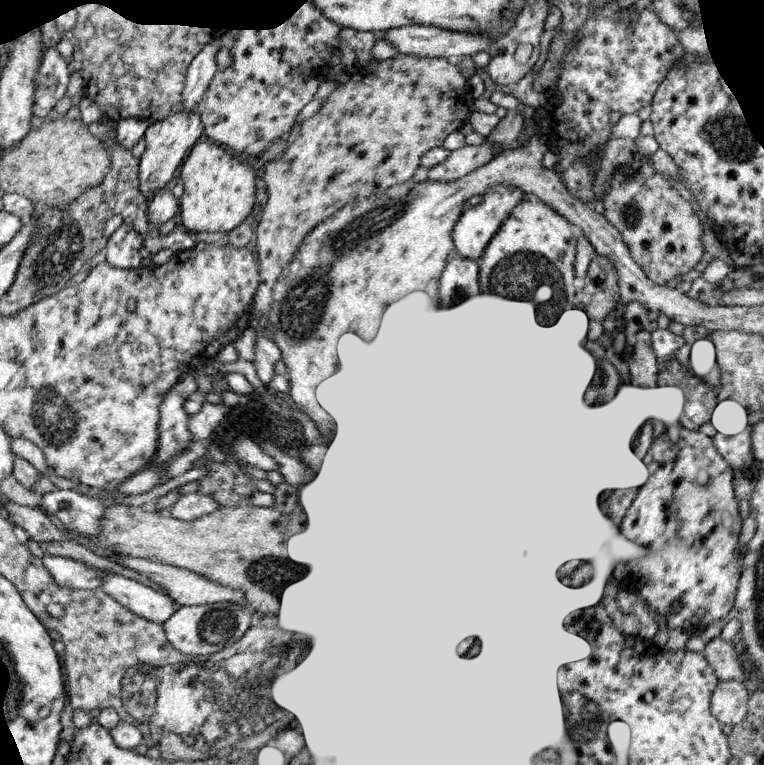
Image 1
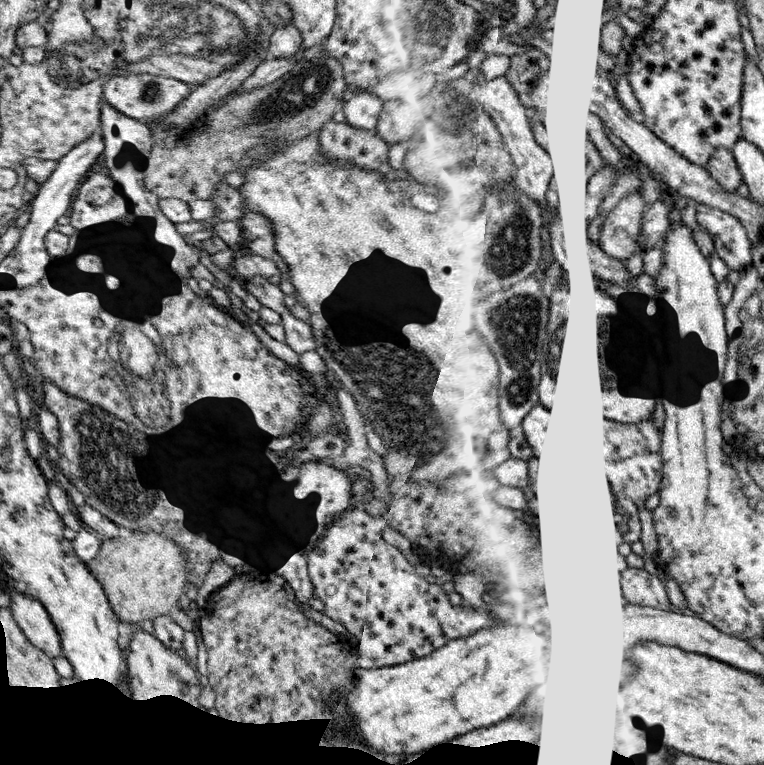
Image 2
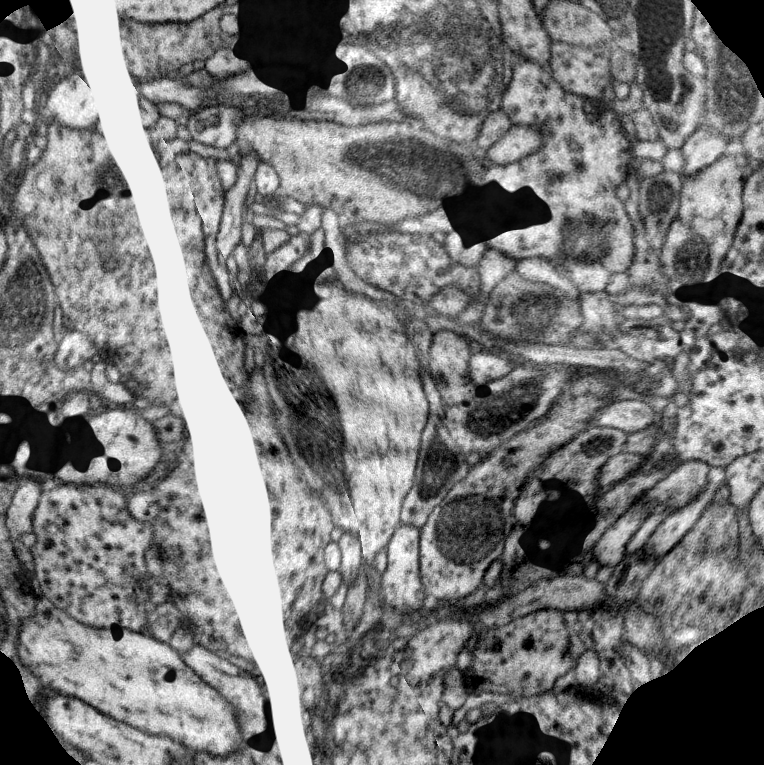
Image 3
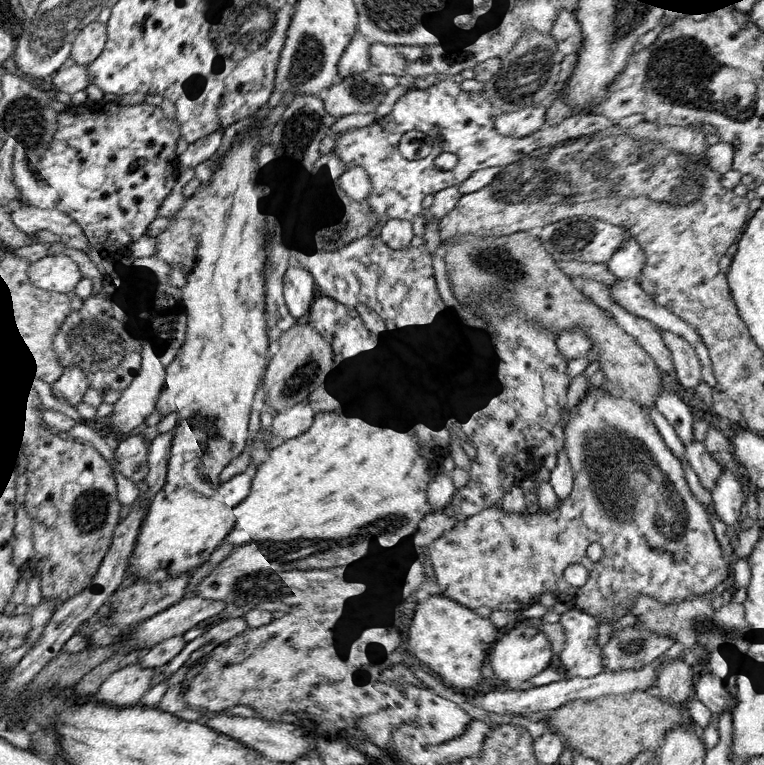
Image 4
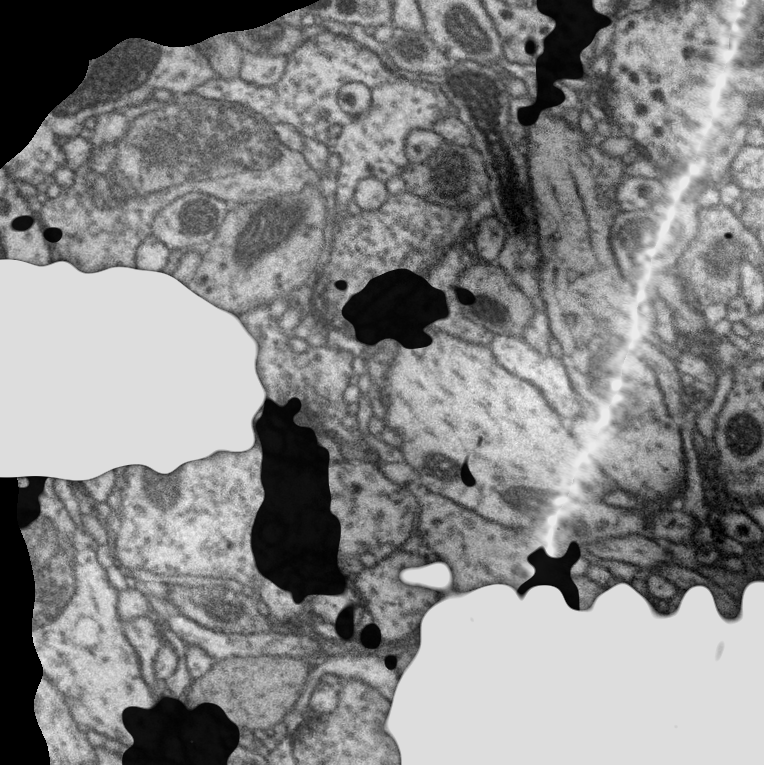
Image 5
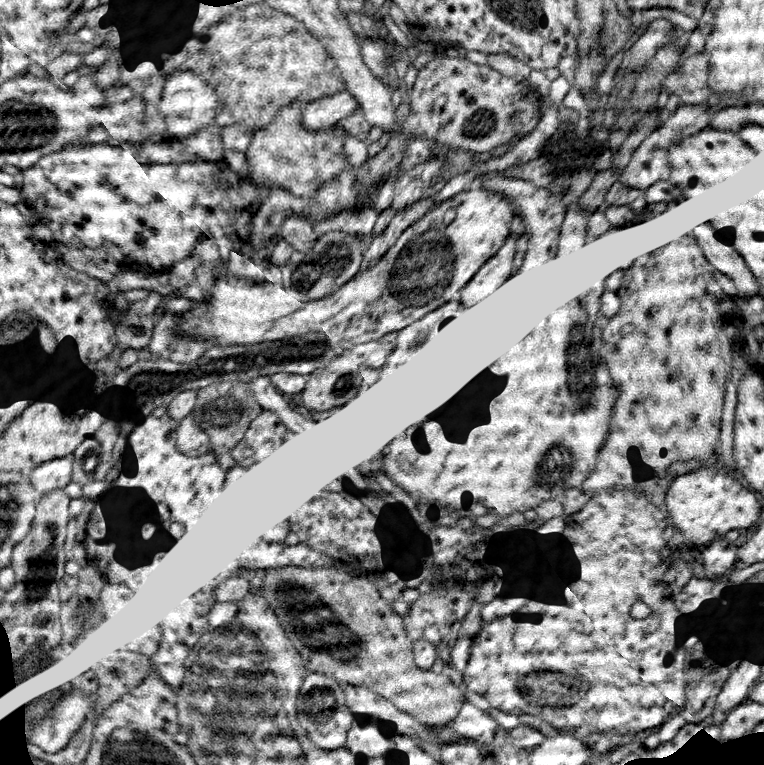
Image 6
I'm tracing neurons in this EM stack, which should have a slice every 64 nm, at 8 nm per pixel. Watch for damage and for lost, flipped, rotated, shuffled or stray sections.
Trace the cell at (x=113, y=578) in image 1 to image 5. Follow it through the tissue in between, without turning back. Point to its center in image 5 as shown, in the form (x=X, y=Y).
(x=151, y=256)

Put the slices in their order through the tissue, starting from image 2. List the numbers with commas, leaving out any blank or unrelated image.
2, 3, 1, 6, 5, 4

